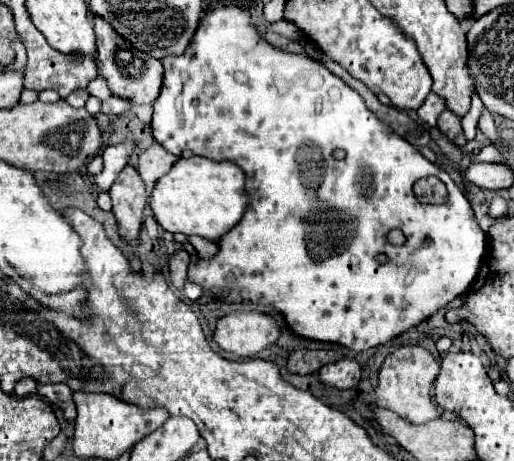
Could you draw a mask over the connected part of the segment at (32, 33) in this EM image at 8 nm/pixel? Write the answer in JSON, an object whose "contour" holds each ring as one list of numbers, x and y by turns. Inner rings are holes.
{"contour":[[25,19,19,27,21,27,25,47,27,47,27,65,25,65,25,75,23,75,23,87,25,89,35,89,35,91,55,89,65,99,75,89,85,89,89,85,89,81,93,81,97,77,95,59,81,57,81,55,71,57,71,55,63,55,63,53,55,51,45,41,45,37,37,31,37,27,33,27,33,23,29,19]]}

